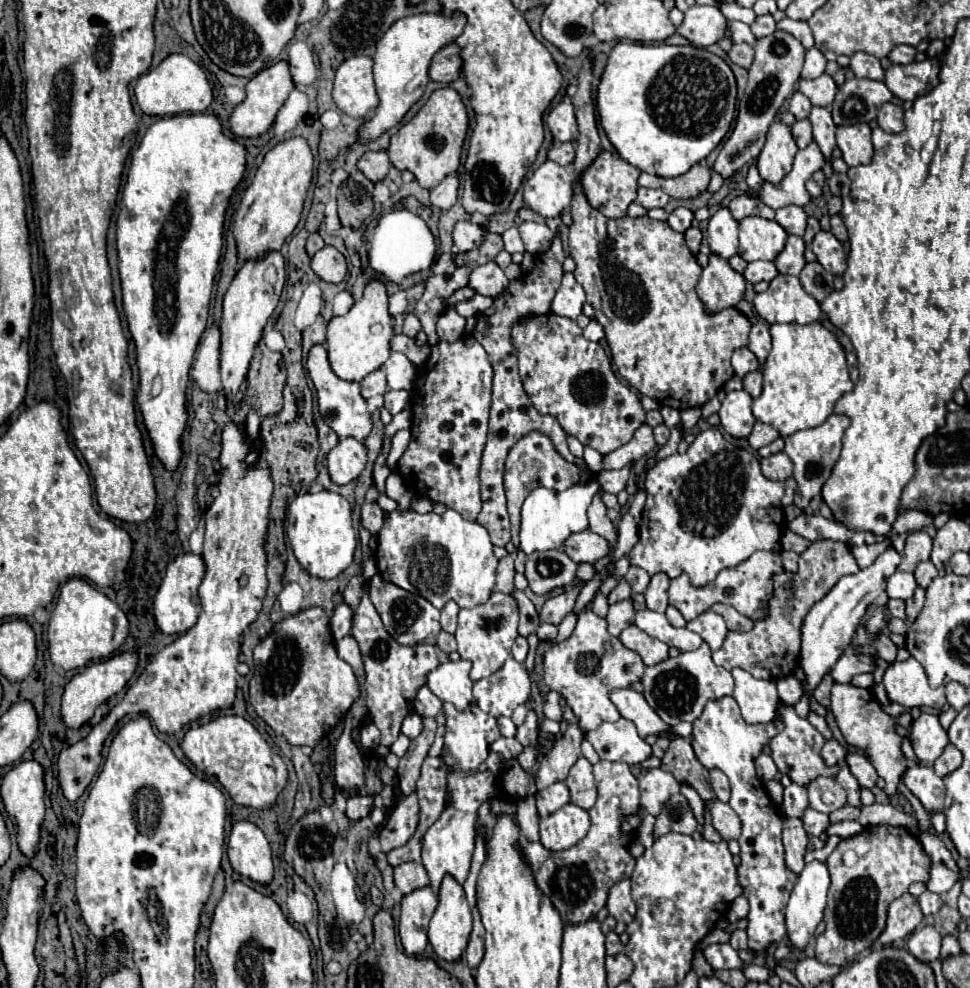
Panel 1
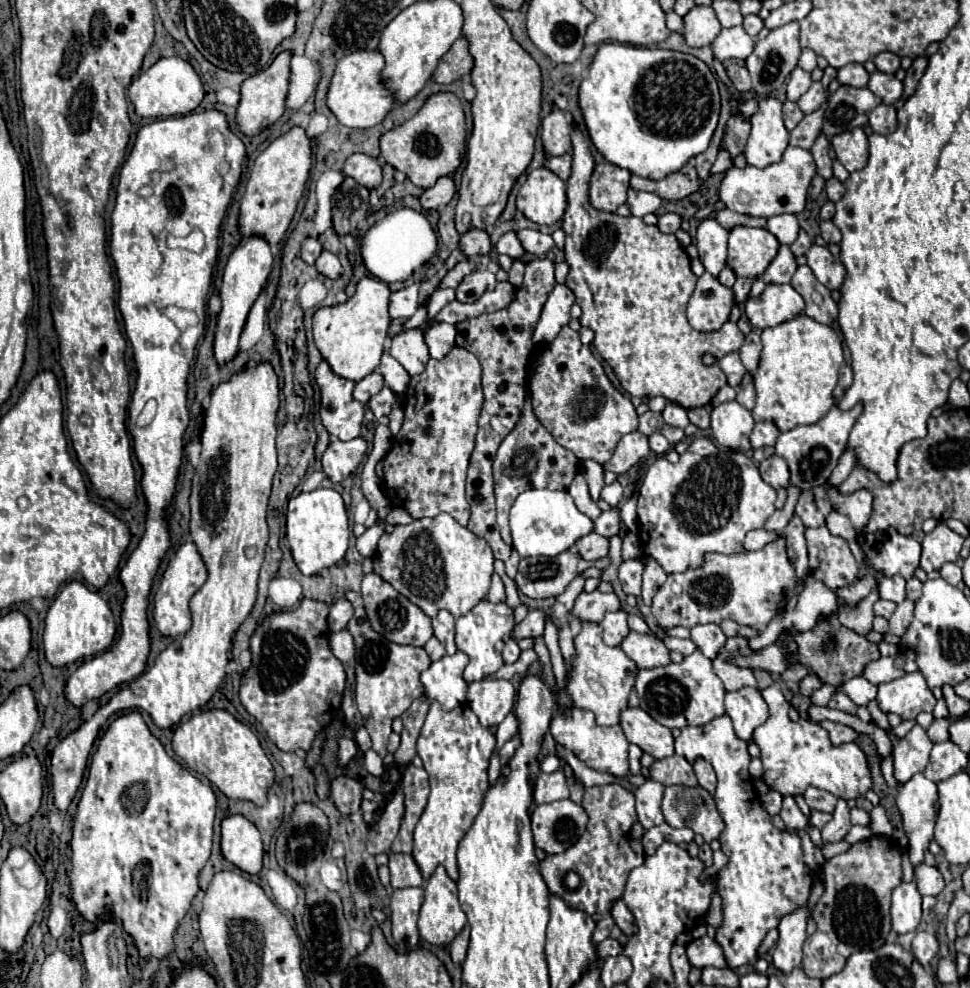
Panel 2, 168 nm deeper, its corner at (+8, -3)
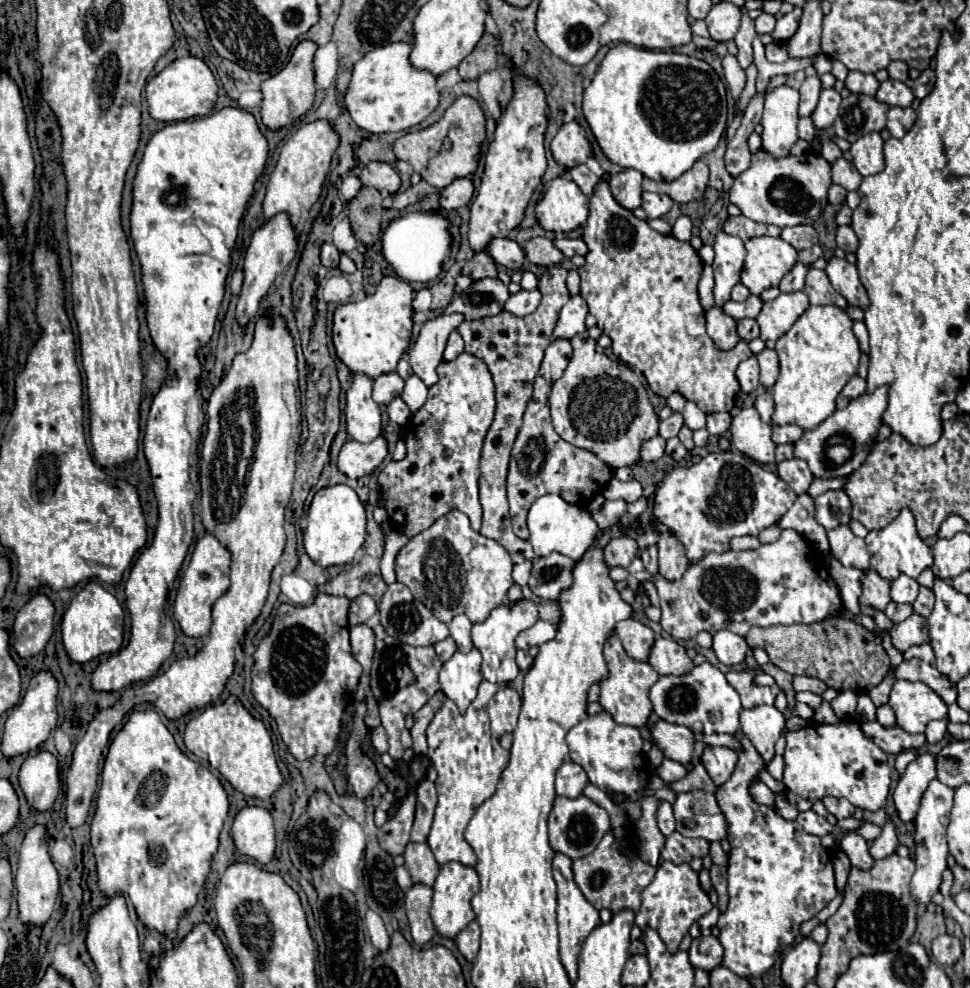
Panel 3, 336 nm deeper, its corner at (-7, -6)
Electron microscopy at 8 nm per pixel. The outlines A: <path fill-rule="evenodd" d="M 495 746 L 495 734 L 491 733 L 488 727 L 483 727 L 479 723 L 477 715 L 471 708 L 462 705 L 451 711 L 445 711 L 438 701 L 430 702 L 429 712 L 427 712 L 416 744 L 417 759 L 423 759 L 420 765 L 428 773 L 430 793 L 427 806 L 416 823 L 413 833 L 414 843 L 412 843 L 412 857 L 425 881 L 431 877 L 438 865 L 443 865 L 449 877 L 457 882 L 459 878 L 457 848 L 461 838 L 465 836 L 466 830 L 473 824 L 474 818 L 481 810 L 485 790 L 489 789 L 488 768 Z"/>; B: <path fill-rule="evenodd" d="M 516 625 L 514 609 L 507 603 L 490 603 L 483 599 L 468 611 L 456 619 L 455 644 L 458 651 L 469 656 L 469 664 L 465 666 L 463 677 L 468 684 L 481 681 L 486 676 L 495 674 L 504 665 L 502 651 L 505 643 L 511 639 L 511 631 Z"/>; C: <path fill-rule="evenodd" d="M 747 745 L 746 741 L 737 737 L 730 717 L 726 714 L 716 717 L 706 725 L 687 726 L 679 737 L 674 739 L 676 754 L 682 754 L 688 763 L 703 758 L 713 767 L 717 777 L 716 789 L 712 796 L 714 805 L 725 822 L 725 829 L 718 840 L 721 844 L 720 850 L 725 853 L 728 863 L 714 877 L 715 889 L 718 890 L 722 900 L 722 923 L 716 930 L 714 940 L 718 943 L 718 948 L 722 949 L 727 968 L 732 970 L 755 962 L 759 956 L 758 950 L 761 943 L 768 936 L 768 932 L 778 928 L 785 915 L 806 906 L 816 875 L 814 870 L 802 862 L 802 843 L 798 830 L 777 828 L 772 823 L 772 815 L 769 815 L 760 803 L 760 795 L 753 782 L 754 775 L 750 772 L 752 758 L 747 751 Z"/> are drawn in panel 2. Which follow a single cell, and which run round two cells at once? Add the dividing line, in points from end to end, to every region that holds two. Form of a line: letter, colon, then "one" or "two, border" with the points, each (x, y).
A: one
B: one
C: one

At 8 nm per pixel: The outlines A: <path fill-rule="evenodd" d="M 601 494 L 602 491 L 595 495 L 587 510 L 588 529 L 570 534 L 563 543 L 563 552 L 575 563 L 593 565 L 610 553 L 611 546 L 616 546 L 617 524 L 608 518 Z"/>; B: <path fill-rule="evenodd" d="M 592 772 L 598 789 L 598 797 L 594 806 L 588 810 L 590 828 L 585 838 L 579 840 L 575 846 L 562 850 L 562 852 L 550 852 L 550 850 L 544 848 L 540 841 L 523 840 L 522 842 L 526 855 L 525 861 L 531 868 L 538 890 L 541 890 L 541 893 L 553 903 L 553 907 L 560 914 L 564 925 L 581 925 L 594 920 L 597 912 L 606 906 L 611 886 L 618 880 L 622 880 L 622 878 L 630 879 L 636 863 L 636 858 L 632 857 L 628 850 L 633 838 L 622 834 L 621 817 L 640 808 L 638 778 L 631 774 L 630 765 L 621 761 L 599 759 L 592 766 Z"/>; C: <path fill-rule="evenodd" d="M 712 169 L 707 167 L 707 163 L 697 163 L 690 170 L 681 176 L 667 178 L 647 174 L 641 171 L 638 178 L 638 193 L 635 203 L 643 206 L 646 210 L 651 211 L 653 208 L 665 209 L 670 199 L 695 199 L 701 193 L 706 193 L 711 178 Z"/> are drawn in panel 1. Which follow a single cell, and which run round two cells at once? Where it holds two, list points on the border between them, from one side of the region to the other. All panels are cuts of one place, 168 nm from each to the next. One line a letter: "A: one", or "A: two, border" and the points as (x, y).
A: two, border (587, 529), (602, 535), (611, 545)
B: one
C: two, border (638, 187), (662, 189), (671, 197)

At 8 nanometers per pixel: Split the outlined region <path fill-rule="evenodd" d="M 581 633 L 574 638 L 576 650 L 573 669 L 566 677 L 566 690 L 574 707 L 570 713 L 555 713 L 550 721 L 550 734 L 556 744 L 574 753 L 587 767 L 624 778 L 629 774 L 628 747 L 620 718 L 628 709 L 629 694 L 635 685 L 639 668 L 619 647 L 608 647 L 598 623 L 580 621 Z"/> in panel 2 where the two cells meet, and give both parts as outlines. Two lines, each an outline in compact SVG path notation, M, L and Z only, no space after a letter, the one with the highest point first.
M580 621L581 633L574 638L576 650L573 669L566 677L566 690L576 709L594 713L596 722L602 726L620 724L620 718L628 709L629 694L635 685L639 668L619 647L608 647L602 639L602 628L598 623Z
M570 708L570 713L555 713L550 721L550 734L556 744L574 753L574 757L583 761L587 767L600 772L614 775L615 778L624 778L629 774L628 747L629 741L625 738L620 724L602 726L596 722L594 713L589 710Z

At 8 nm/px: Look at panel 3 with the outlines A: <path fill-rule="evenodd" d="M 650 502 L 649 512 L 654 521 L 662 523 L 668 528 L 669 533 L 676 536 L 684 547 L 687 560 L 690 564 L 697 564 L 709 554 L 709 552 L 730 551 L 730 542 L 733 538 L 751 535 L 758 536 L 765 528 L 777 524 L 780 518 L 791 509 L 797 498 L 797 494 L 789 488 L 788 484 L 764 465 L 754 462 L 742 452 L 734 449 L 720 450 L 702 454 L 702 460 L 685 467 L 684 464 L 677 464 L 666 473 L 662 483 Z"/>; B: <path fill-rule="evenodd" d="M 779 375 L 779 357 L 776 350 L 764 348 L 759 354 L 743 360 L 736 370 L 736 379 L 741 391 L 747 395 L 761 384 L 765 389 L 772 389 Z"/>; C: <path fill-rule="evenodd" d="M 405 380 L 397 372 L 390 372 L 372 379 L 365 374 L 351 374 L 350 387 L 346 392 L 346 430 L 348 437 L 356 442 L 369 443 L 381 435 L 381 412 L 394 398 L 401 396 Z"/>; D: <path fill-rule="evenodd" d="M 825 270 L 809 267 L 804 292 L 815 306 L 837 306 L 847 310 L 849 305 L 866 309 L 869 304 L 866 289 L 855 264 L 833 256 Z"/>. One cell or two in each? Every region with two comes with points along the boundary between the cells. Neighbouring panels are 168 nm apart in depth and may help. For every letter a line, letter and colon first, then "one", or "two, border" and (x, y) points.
A: one
B: two, border (755, 355), (759, 369), (759, 384)
C: two, border (373, 379), (371, 397), (382, 409)
D: two, border (825, 270), (829, 283), (845, 299), (848, 305)

